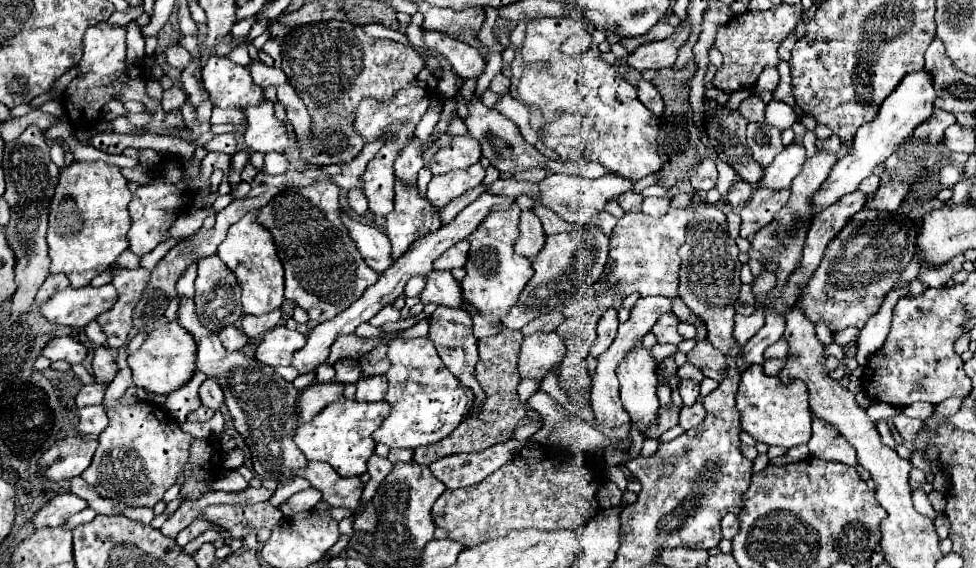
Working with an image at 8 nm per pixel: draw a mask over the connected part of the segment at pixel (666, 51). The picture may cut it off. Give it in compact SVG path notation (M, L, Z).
M685 20L681 26L675 28L675 32L669 38L645 44L645 46L637 48L633 54L629 54L627 64L639 72L647 70L647 68L653 68L653 70L671 68L677 60L679 48L689 40L689 34L691 34L689 22Z

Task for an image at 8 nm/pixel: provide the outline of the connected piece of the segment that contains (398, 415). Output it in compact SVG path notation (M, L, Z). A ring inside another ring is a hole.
M427 338L413 340L393 340L389 344L387 356L391 360L391 370L385 374L389 380L389 390L385 400L393 406L389 418L373 434L375 442L383 442L389 448L419 448L425 444L435 444L451 434L471 412L473 390L463 386L447 368L441 364L437 350Z

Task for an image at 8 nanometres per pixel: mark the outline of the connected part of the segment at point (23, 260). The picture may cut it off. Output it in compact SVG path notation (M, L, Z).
M29 126L17 140L5 144L5 156L1 168L5 170L5 200L11 206L11 222L5 228L7 240L17 256L15 280L19 284L11 298L13 312L25 312L35 300L35 292L49 276L49 246L47 246L47 218L49 206L59 184L59 168L49 158L49 146L37 126Z

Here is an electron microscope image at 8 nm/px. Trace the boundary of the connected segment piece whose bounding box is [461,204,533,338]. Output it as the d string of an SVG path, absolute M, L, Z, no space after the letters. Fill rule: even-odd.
M517 204L511 210L491 212L475 228L475 232L471 232L467 238L471 244L471 250L469 250L469 262L465 264L467 276L461 282L461 286L463 286L465 300L469 300L469 304L479 308L479 312L481 312L481 314L473 316L475 338L493 336L503 330L501 318L509 312L513 302L517 302L517 296L521 294L521 290L525 288L529 278L533 276L531 262L525 256L515 254L515 250L513 250L513 244L519 236L519 228L517 228L519 214L521 214L521 210Z

